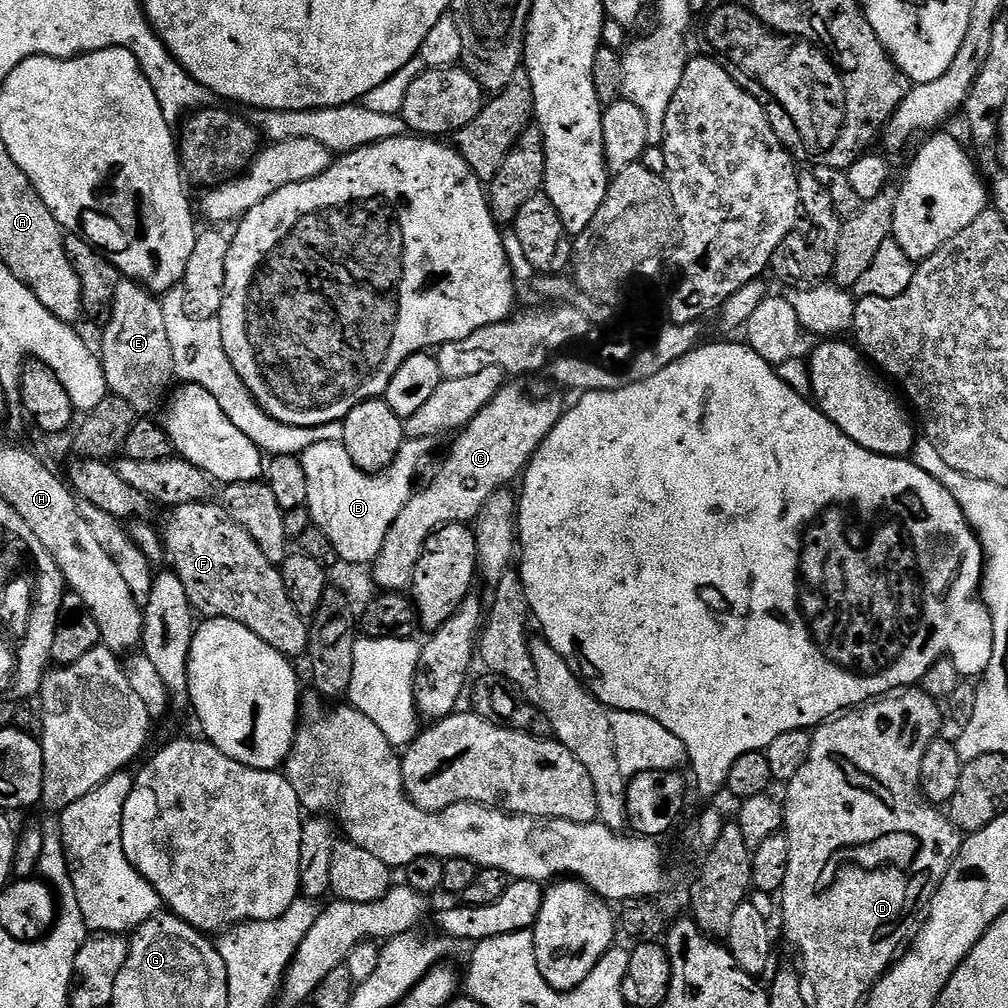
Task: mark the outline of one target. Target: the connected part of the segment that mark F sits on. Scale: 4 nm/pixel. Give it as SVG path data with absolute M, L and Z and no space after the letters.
M199 500L193 504L183 504L169 511L168 521L162 528L167 563L171 571L182 580L186 588L186 596L193 609L204 618L226 618L234 622L242 622L246 630L258 634L262 642L274 646L283 656L289 658L303 657L308 650L309 621L294 610L294 602L290 602L290 594L286 594L286 586L282 582L279 567L258 550L258 542L228 517L223 503L212 504L208 500Z

